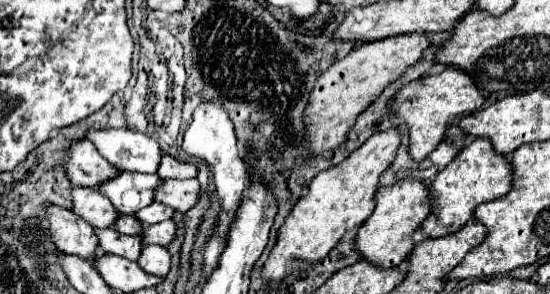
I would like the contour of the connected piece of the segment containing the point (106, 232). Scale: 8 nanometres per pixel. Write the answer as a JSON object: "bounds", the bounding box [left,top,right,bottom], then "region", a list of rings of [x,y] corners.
{"bounds":[95,227,143,261],"region":[[[113,227],[95,229],[95,235],[99,239],[99,247],[105,253],[113,253],[113,255],[119,255],[119,257],[125,257],[125,259],[131,259],[131,261],[137,261],[139,253],[143,249],[139,237],[121,235]]]}

